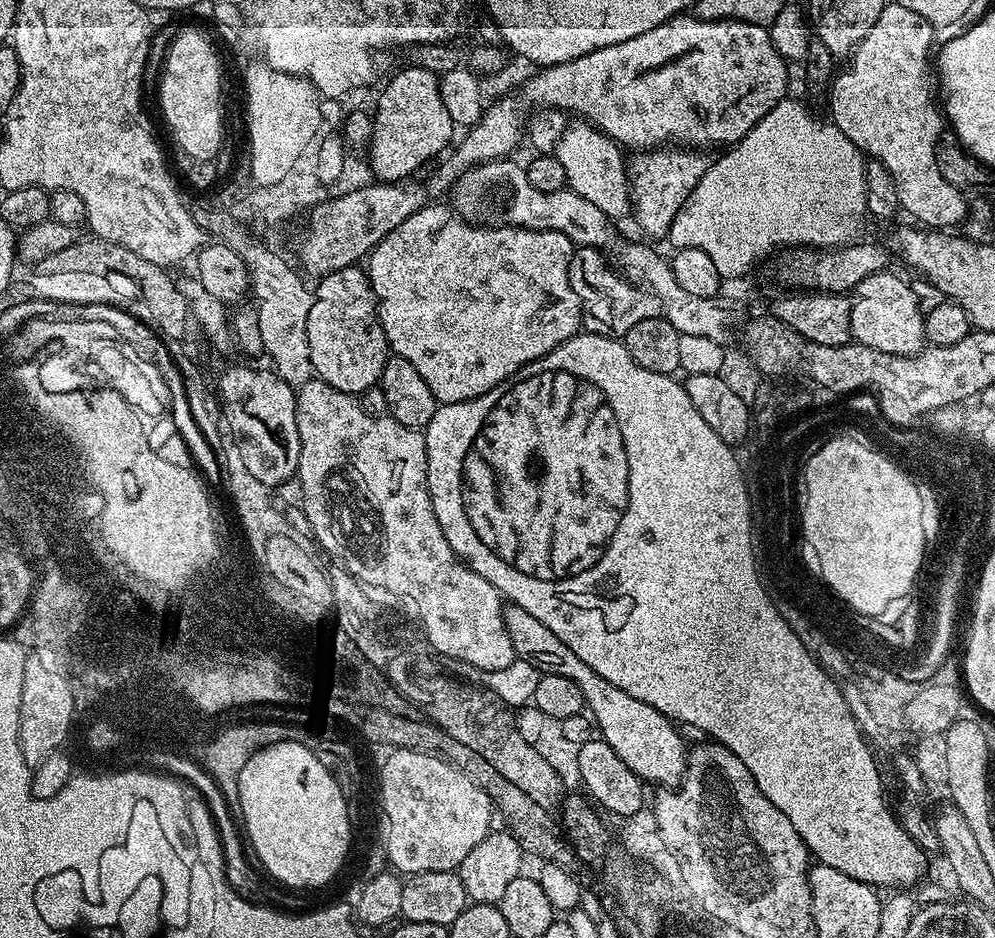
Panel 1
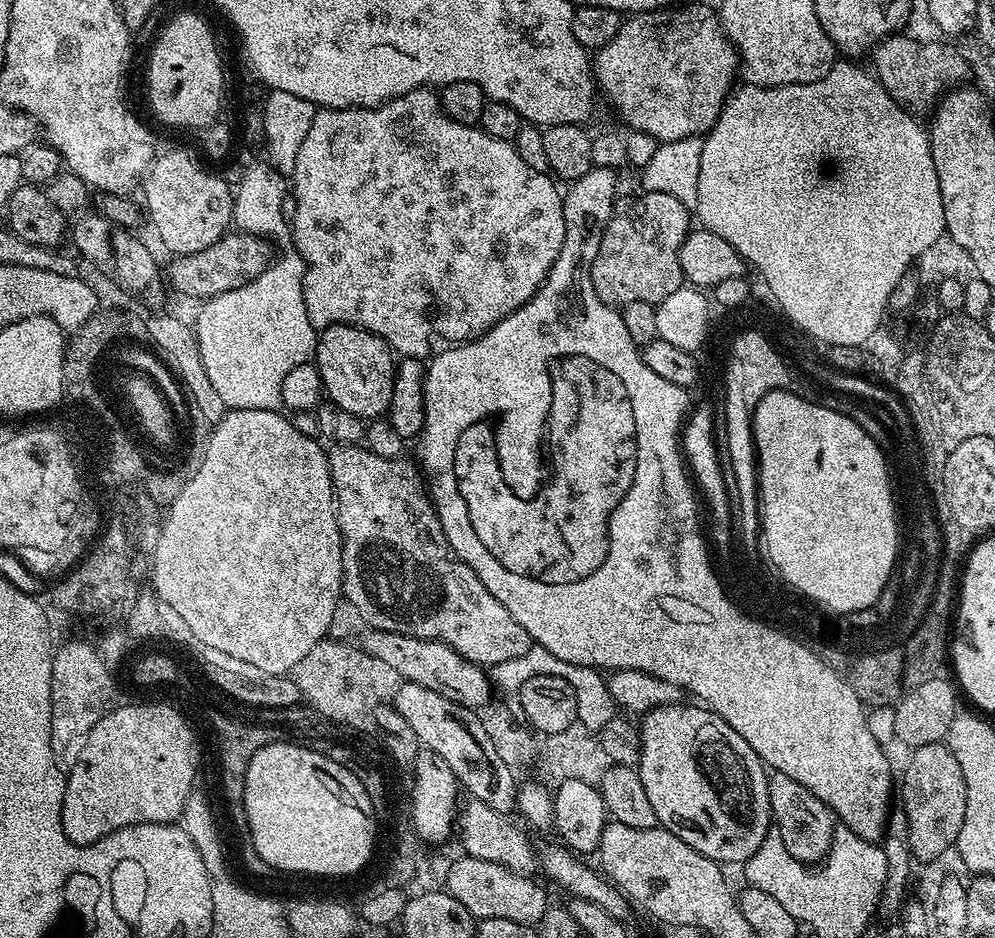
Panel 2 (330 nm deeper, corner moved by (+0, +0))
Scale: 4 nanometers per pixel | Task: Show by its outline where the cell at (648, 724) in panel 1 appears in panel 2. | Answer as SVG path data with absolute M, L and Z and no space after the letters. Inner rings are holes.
M696 702L663 704L643 713L644 720L638 724L640 736L640 761L638 771L642 786L654 806L654 814L659 827L670 834L682 838L686 846L698 850L706 858L721 865L743 865L754 850L762 846L766 834L773 827L772 807L768 793L768 777L764 761L756 757L756 752L717 712Z

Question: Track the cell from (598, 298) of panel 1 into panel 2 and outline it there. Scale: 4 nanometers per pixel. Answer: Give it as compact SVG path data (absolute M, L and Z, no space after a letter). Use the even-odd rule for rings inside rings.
M641 191L641 196L621 195L602 234L602 246L592 263L592 281L602 302L623 306L630 302L658 305L684 283L680 247L689 234L690 209L670 194Z

